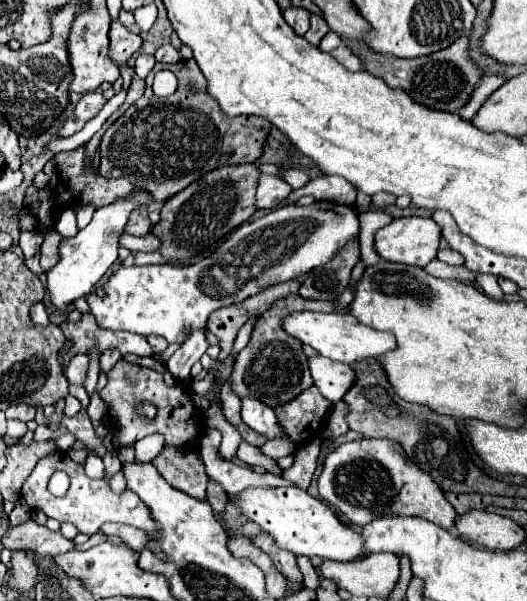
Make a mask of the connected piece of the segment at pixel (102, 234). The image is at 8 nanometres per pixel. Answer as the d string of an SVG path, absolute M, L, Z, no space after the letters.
M137 191L135 195L129 195L113 205L107 205L103 209L97 209L91 223L81 229L75 237L63 239L59 245L59 263L47 271L47 293L49 301L55 307L57 313L65 313L67 307L79 299L87 297L91 291L95 291L99 279L105 275L105 271L117 261L117 247L119 237L123 233L123 227L129 219L129 213L135 207L147 205L151 201L151 195L145 195L143 191Z

